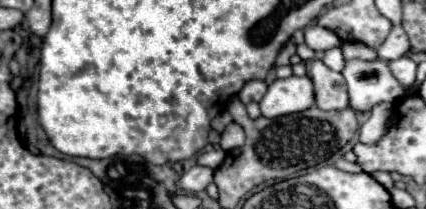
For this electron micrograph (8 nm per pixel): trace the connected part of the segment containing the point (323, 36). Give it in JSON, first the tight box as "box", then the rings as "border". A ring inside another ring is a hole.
{"box":[303,24,341,52],"border":[[[311,24],[303,30],[305,34],[305,44],[309,48],[313,48],[315,52],[325,52],[331,48],[339,48],[341,40],[337,40],[337,36],[333,36],[333,32],[329,32],[327,28],[321,28],[317,24]]]}

